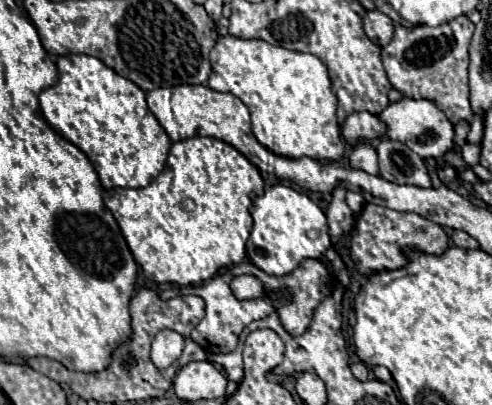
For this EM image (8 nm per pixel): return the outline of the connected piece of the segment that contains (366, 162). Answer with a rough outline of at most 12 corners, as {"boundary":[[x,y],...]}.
{"boundary":[[356,145],[350,167],[378,175],[378,157],[370,145]]}

